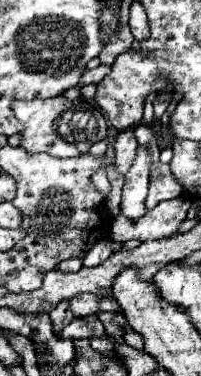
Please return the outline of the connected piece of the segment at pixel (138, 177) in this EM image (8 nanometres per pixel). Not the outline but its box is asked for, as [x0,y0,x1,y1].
[121,146,151,220]

